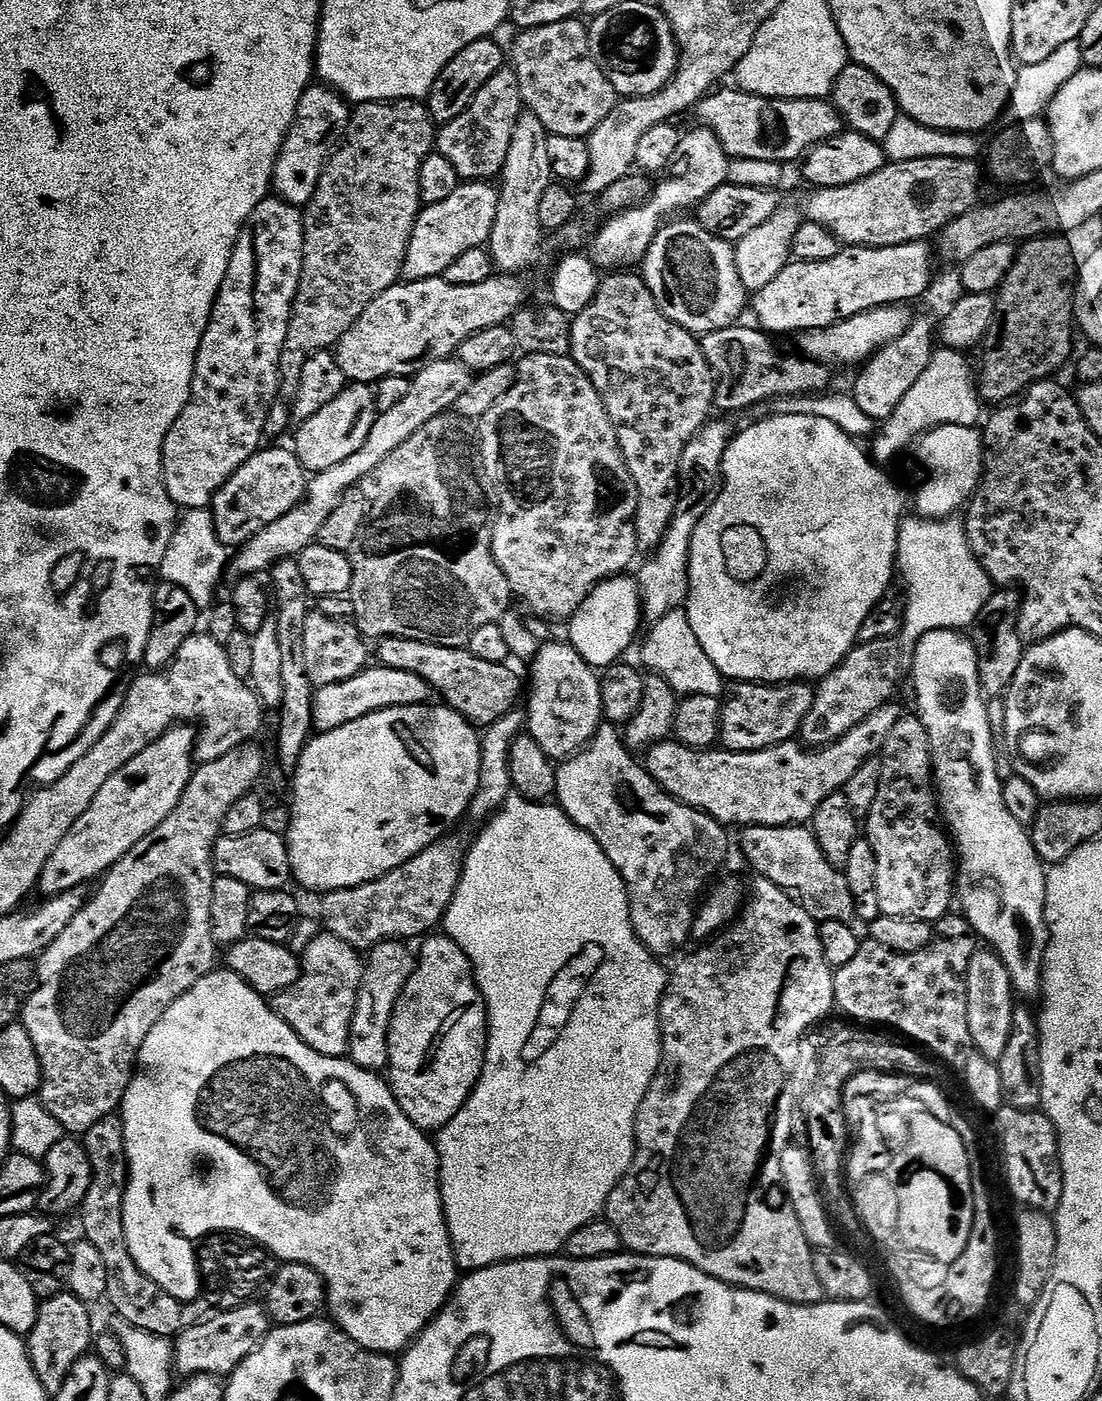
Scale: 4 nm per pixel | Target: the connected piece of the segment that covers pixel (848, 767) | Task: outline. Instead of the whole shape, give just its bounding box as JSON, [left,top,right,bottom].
[642,702,902,828]

